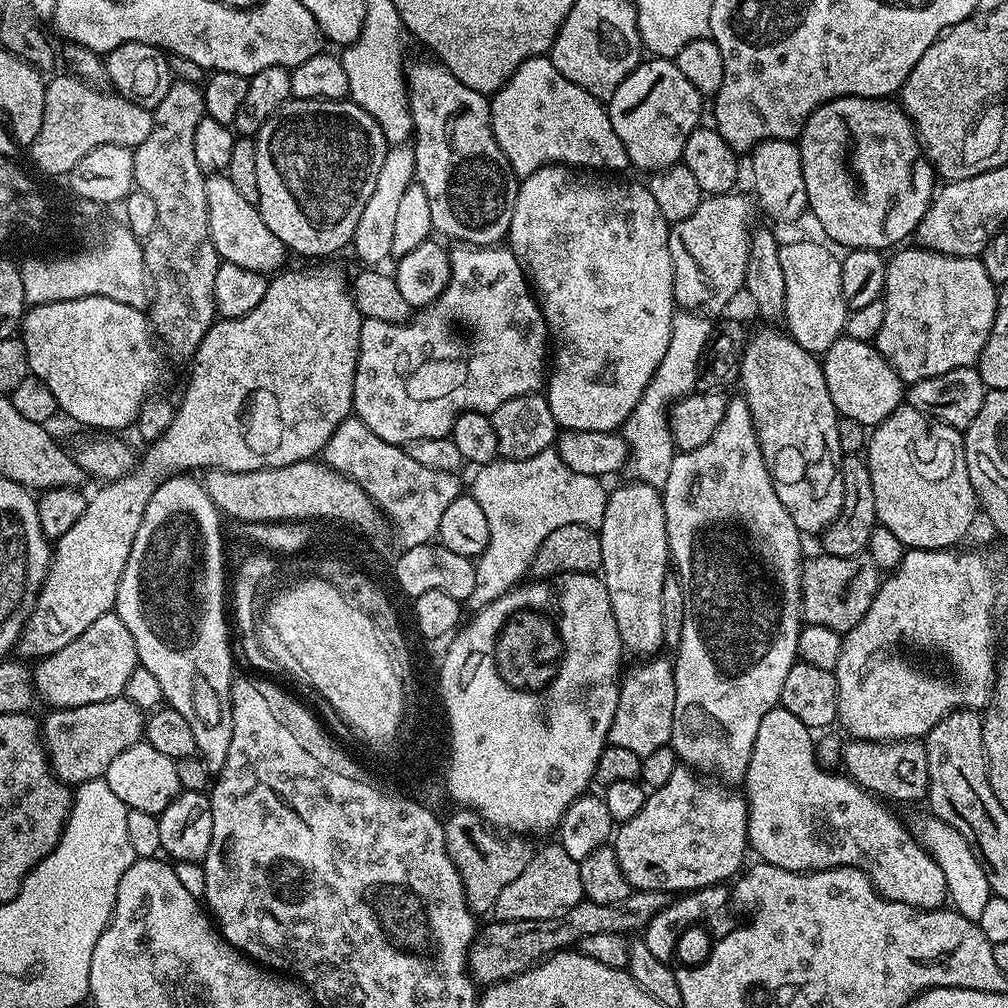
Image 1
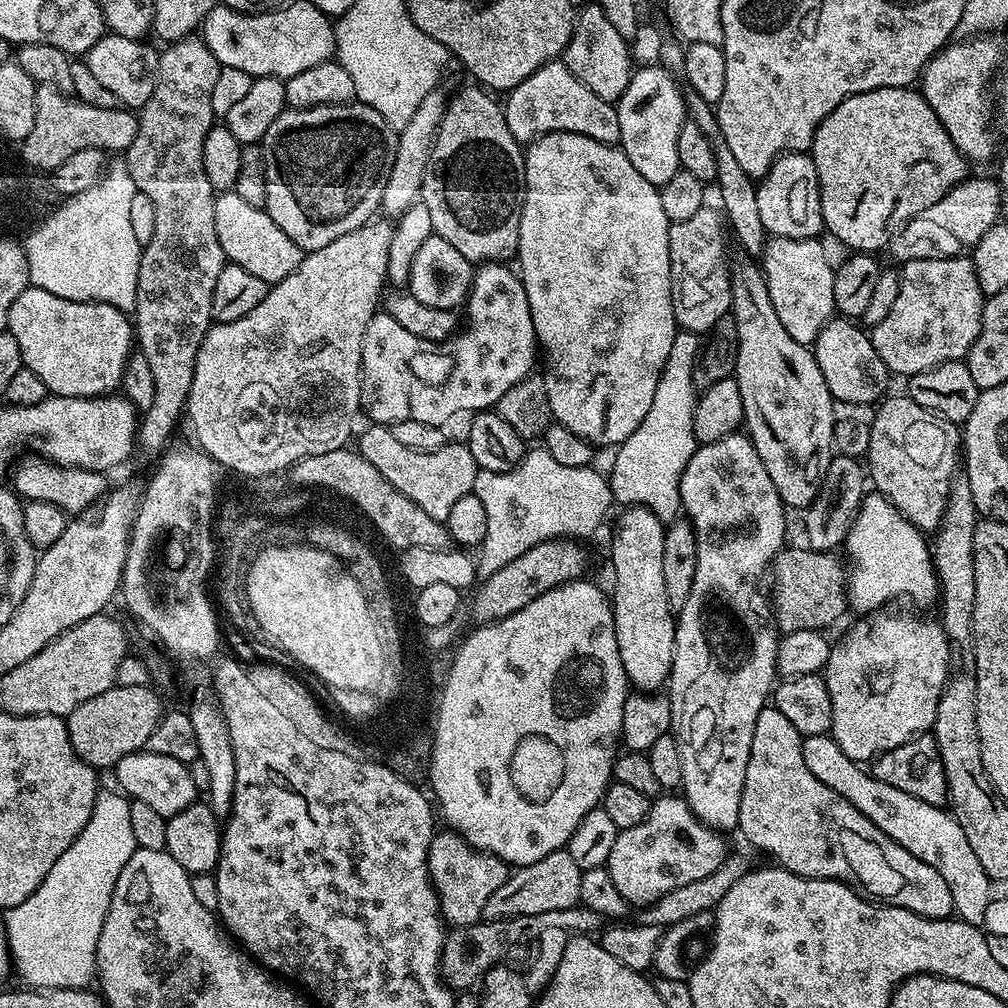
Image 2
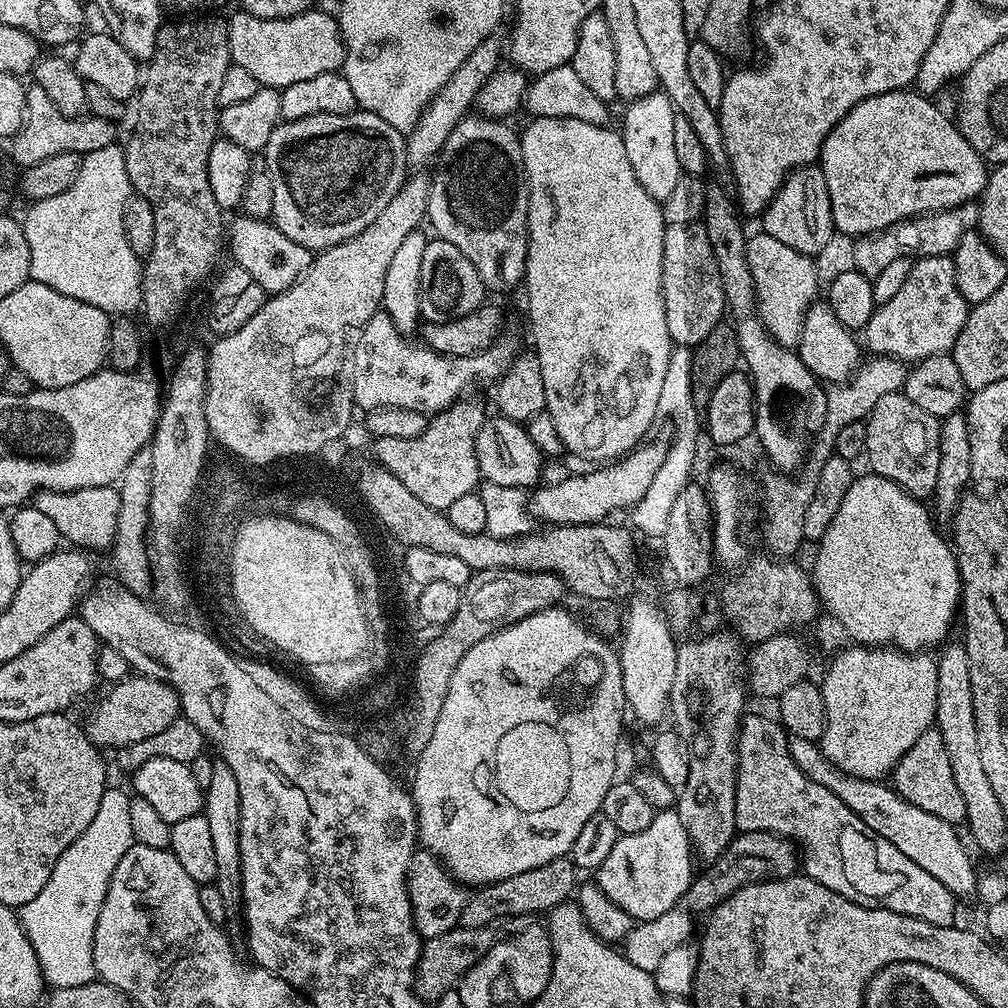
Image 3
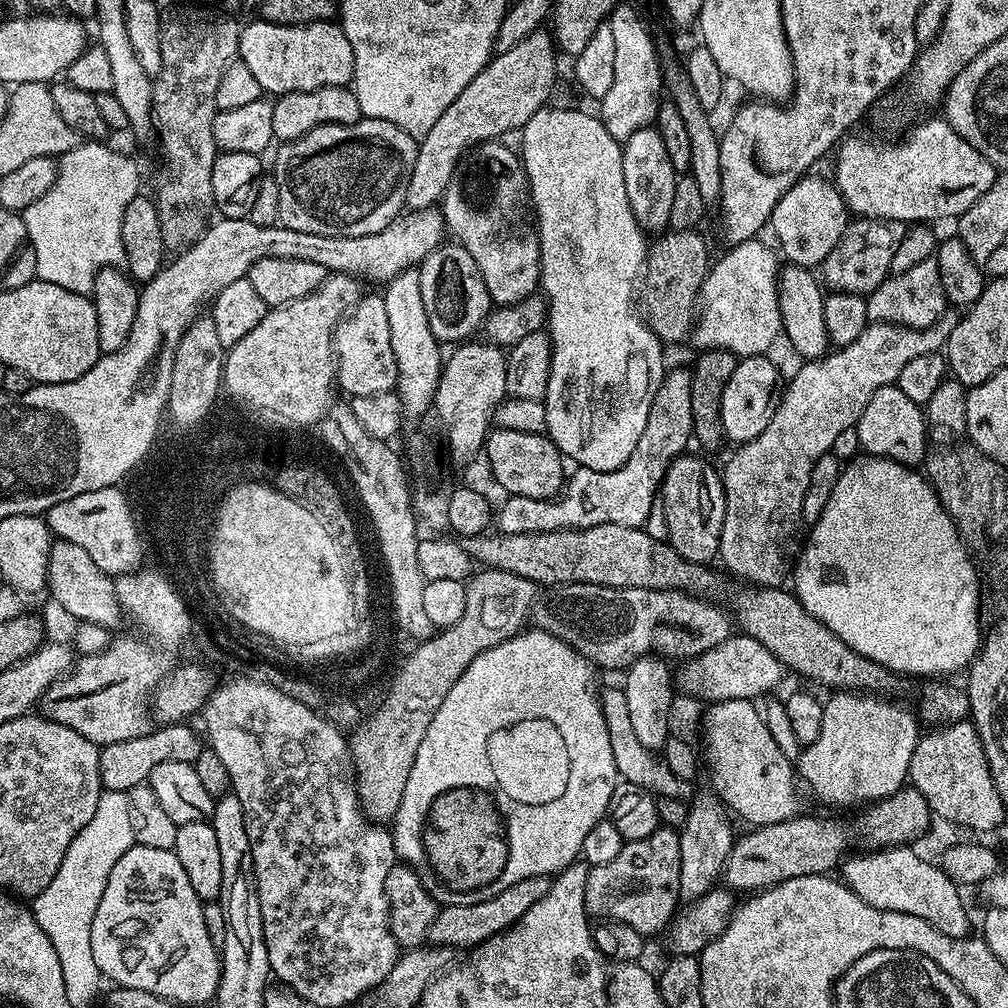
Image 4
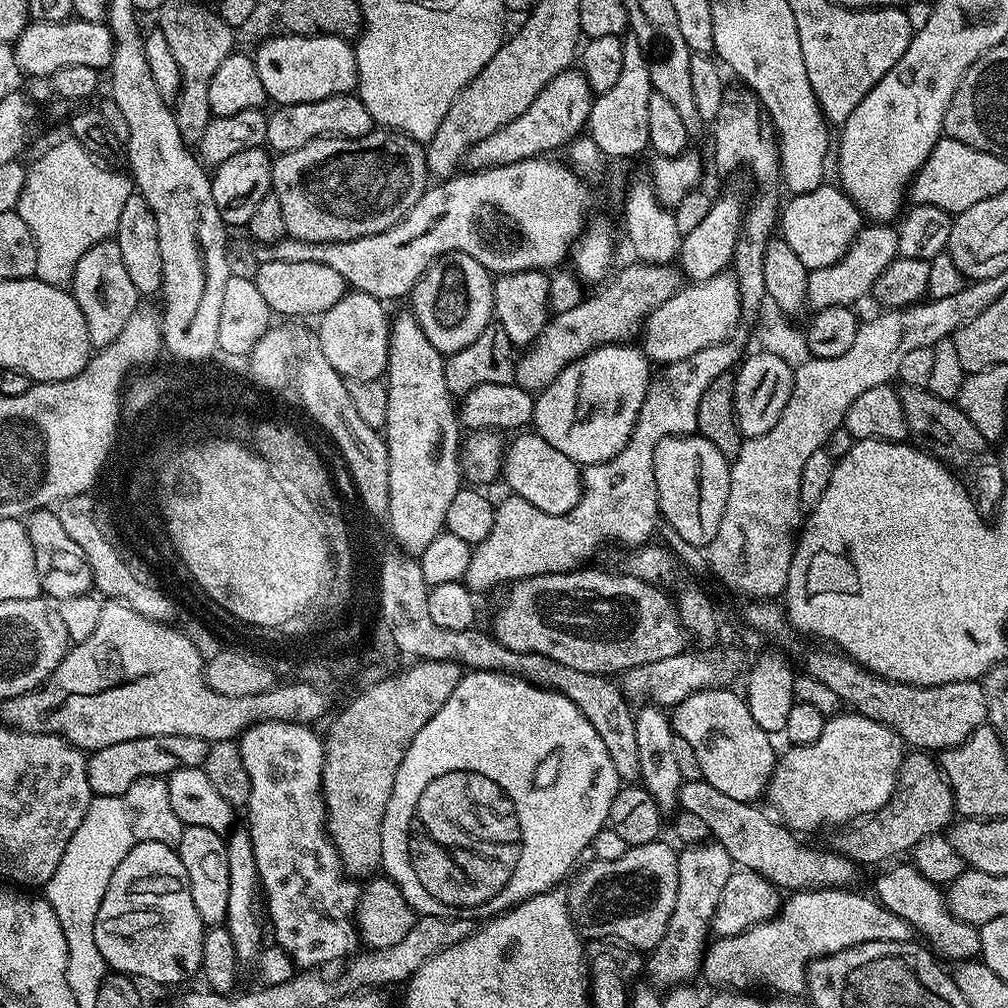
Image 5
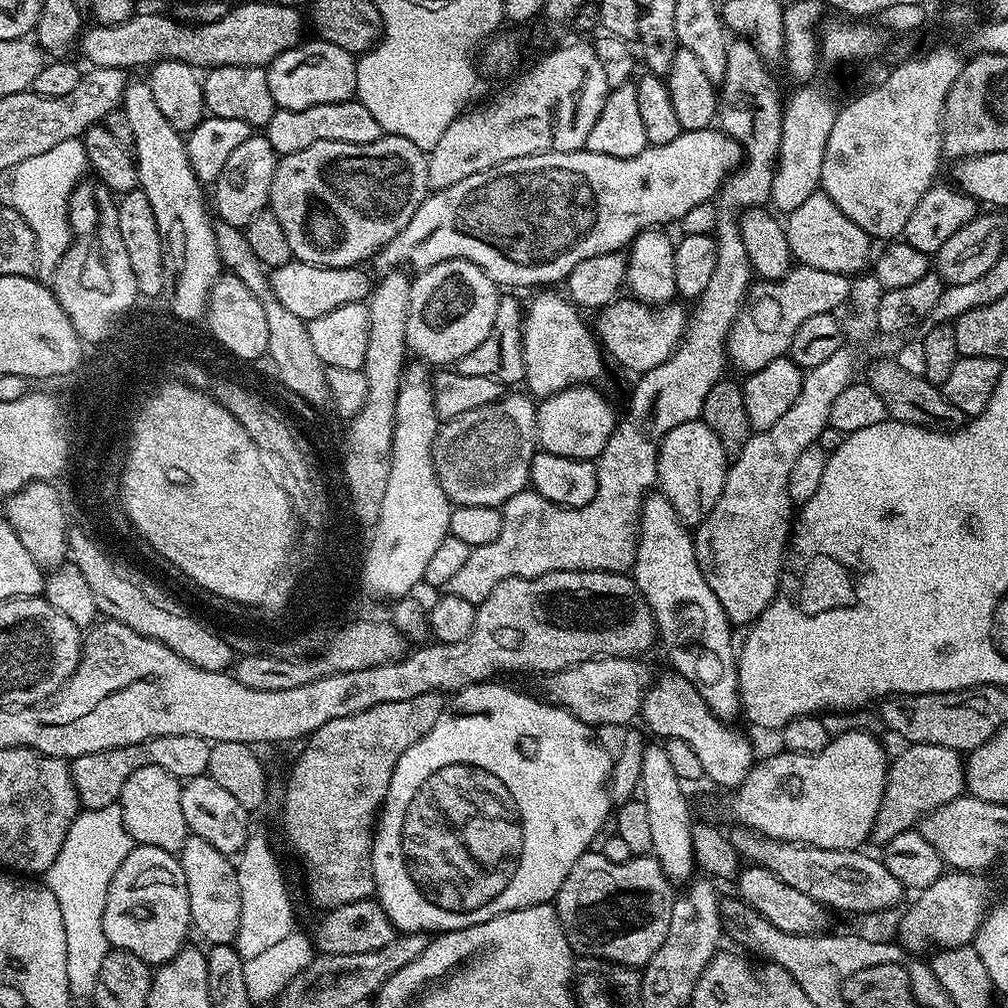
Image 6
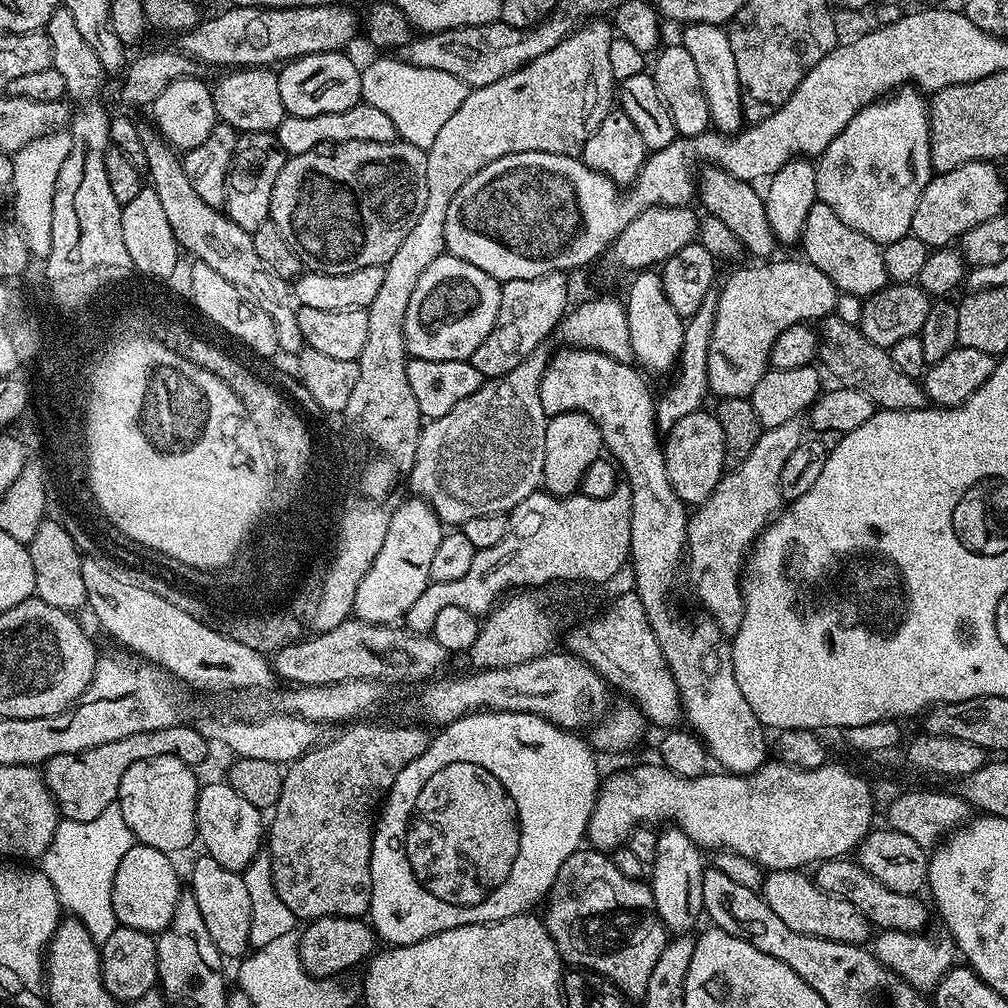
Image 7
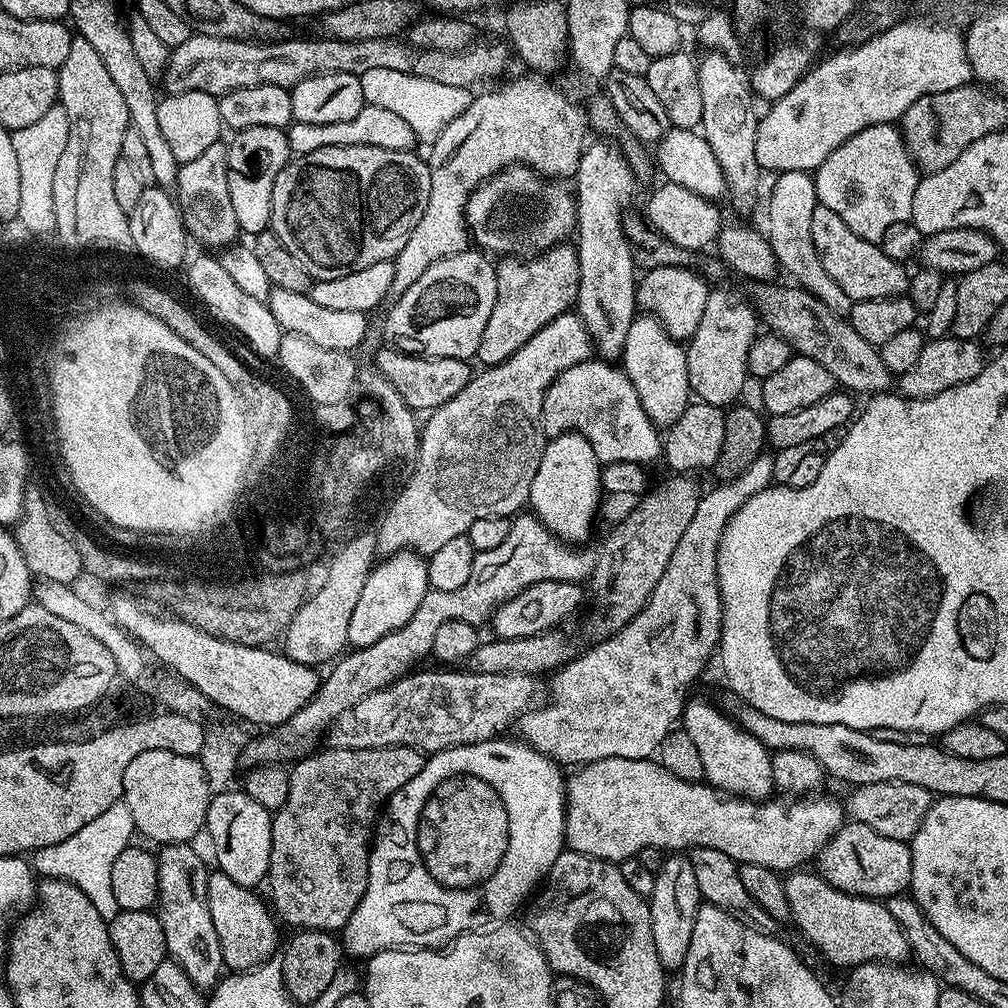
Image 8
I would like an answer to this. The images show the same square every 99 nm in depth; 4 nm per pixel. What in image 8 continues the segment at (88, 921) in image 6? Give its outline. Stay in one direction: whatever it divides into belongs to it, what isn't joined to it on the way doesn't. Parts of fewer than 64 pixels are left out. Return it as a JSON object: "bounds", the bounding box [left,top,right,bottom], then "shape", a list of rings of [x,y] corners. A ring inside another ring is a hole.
{"bounds":[34,802,135,920],"shape":[[[121,802],[106,810],[106,814],[98,814],[98,818],[86,822],[78,834],[70,834],[70,838],[62,838],[62,842],[54,842],[54,846],[37,848],[34,853],[35,871],[41,877],[65,880],[78,886],[104,920],[113,920],[121,910],[114,899],[114,889],[110,887],[110,870],[114,870],[118,854],[133,843],[135,832],[134,818],[130,818],[130,810]]]}

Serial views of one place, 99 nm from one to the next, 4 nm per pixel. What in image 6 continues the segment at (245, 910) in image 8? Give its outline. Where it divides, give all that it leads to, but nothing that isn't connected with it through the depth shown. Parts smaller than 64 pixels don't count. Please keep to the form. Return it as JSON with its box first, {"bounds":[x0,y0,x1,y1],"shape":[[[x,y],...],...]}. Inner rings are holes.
{"bounds":[178,835,242,945],"shape":[[[189,835],[184,843],[184,848],[178,853],[178,859],[182,866],[182,874],[186,874],[186,886],[190,894],[190,918],[192,919],[192,928],[200,931],[200,936],[208,940],[209,945],[229,944],[239,934],[239,919],[242,911],[242,897],[238,890],[238,874],[236,865],[222,850],[214,850],[206,838],[198,838]]]}

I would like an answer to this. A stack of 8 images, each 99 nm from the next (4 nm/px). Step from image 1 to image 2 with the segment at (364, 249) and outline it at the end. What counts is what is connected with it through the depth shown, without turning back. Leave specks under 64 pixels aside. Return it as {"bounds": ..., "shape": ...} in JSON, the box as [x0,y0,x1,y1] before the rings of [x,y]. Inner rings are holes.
{"bounds":[381,90,449,216],"shape":[[[433,90],[418,102],[410,122],[406,122],[404,128],[399,129],[396,138],[396,157],[394,166],[390,170],[390,178],[386,182],[386,190],[382,194],[381,209],[385,215],[398,216],[402,214],[409,205],[417,203],[420,196],[420,187],[424,185],[424,171],[428,165],[428,159],[432,153],[432,147],[436,141],[436,132],[448,109],[449,97],[443,96],[440,90]]]}

